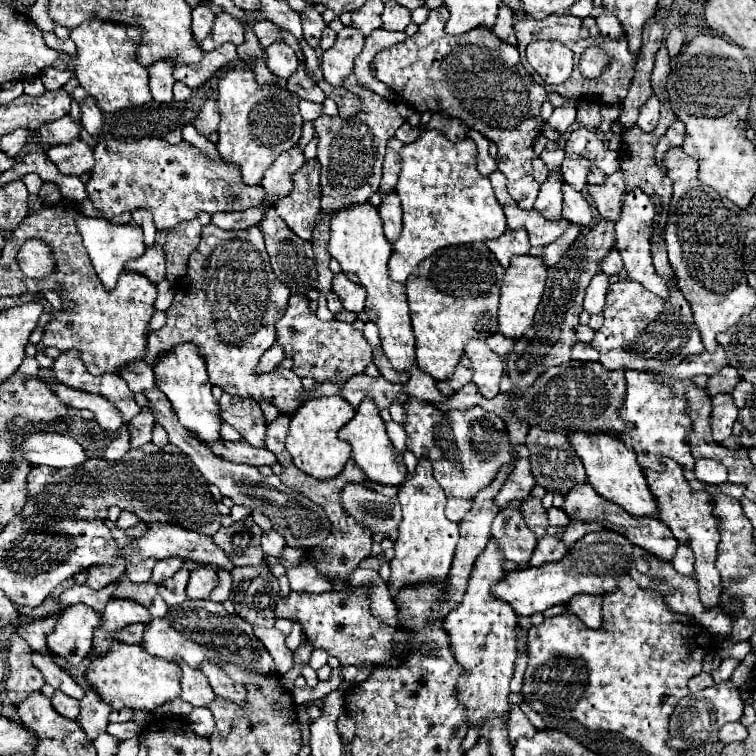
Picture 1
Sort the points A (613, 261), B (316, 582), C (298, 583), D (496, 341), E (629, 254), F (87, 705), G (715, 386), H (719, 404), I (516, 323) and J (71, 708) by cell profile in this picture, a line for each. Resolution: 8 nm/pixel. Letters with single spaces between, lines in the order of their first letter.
A
B C
D
E
F
G
H
I
J

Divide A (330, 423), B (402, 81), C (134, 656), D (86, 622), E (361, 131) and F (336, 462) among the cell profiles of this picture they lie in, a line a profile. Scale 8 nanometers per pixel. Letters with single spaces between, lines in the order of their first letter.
A F
B
C
D
E

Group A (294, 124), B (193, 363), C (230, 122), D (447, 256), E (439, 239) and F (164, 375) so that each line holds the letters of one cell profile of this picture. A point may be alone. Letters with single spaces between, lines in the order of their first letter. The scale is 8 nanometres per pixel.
A C
B F
D
E

